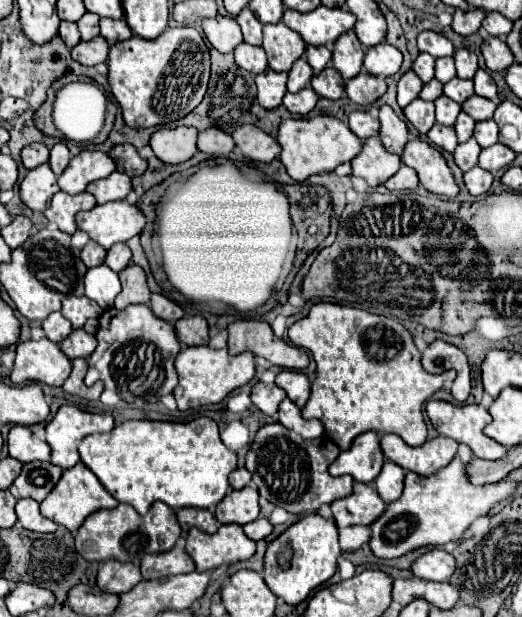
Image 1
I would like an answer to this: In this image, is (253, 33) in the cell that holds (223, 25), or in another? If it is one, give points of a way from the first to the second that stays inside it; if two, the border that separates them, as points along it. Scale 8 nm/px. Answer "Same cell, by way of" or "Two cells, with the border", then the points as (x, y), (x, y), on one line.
Two cells, with the border (235, 17), (236, 22), (240, 25), (243, 34), (243, 41)

